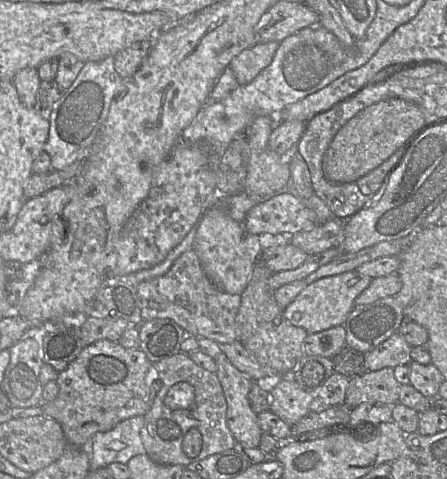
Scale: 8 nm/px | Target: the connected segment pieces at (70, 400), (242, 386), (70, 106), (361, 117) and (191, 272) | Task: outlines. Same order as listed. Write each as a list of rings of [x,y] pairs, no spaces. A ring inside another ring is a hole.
[[[107,339],[86,346],[67,369],[59,372],[56,381],[59,393],[54,400],[41,403],[43,414],[61,425],[69,444],[88,451],[91,439],[97,432],[110,431],[121,421],[134,416],[145,416],[161,387],[153,363],[141,349],[125,348]]]
[[[225,354],[217,357],[217,376],[227,401],[227,424],[237,443],[256,448],[263,431],[249,402],[254,381],[238,370]]]
[[[114,58],[86,62],[72,85],[61,94],[52,109],[45,113],[50,122],[44,151],[51,158],[52,170],[62,170],[75,161],[83,161],[100,129],[105,124],[110,105],[126,90],[126,81],[114,67]]]
[[[404,99],[382,100],[365,108],[350,119],[332,140],[323,158],[325,177],[333,183],[356,182],[404,147],[425,122],[420,107]]]
[[[193,248],[178,257],[165,275],[143,281],[136,290],[143,321],[169,319],[184,329],[187,336],[204,337],[220,345],[238,341],[236,316],[241,296],[217,288],[202,269]]]

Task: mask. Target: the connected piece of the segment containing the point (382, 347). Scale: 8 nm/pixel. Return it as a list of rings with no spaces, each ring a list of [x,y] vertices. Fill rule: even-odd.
[[[394,333],[376,348],[365,354],[367,371],[377,371],[382,368],[395,368],[398,365],[411,363],[412,346],[401,334]]]

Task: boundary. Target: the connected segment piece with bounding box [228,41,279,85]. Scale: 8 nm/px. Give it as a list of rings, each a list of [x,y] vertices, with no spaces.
[[[278,42],[256,43],[250,48],[243,50],[229,63],[237,83],[246,85],[253,81],[273,60],[279,46]]]

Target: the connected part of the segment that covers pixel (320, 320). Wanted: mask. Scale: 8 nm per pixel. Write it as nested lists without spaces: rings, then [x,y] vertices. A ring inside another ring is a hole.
[[[352,270],[338,275],[321,278],[308,284],[300,294],[283,309],[286,320],[303,328],[308,333],[321,332],[331,327],[344,324],[354,307],[357,296],[366,289],[373,278]]]

